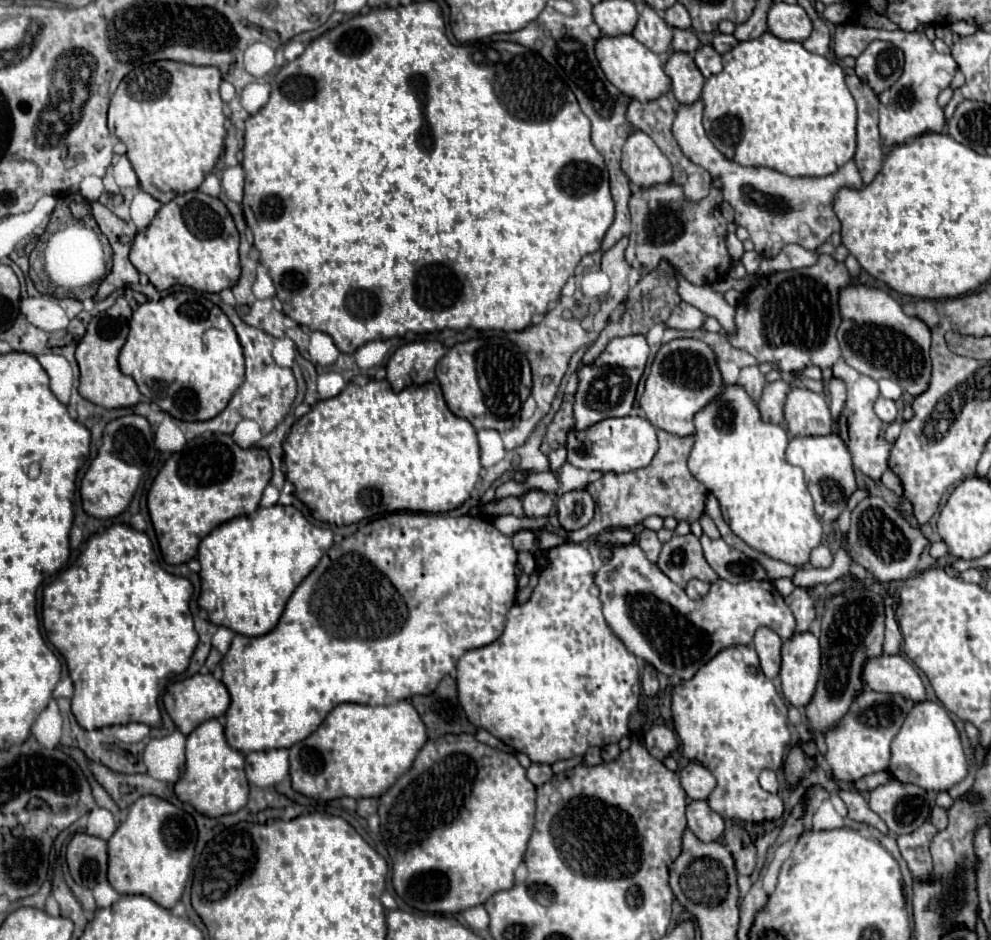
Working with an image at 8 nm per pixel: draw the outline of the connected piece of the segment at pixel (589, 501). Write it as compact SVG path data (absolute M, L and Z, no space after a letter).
M570 491L558 499L558 519L566 531L586 527L594 517L594 499L588 491Z

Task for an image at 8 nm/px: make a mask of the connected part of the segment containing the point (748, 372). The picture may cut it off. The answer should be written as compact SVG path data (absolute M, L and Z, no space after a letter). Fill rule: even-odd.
M744 367L740 371L740 377L738 377L736 383L742 385L754 401L758 401L760 395L762 395L762 389L766 385L766 379L764 379L764 375L760 373L758 367Z

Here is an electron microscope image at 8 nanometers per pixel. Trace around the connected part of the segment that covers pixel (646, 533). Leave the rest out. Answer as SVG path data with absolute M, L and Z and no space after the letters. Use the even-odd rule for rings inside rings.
M642 529L640 535L638 535L638 545L640 545L640 549L644 551L644 555L648 557L650 563L656 563L656 561L658 561L658 553L660 553L660 549L662 549L662 543L658 541L656 531Z

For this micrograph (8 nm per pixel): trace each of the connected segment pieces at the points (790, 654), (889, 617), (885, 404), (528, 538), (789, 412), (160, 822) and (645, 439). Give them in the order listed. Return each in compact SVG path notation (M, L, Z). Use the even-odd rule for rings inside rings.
M810 631L792 635L782 645L782 691L784 697L796 705L804 707L816 689L820 673L820 645L818 637Z
M890 597L884 599L886 605L886 641L884 641L884 653L886 655L898 655L900 653L900 643L902 643L902 633L900 627L894 619L894 601Z
M878 397L876 405L874 405L876 415L884 421L884 423L894 423L898 419L898 407L894 401L888 401L884 397Z
M518 531L514 535L514 549L516 551L530 551L538 557L538 563L544 565L546 563L546 551L538 549L538 541L536 541L536 531Z
M792 387L786 397L784 417L788 431L798 437L806 435L830 435L834 417L826 399L806 387Z
M140 797L128 811L126 821L108 839L108 881L120 895L142 893L158 905L172 909L186 887L194 857L198 829L184 809L156 797Z
M610 417L606 421L600 421L598 425L592 425L584 431L570 431L568 433L568 461L580 469L586 471L600 471L600 473L626 473L634 469L642 469L650 465L652 457L658 451L658 439L656 439L656 427L644 419L644 417Z

